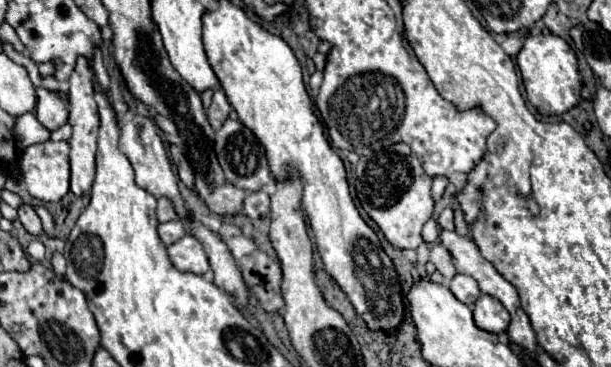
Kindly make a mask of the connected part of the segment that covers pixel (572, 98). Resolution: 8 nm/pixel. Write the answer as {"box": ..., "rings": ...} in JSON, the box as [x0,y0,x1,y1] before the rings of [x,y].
{"box":[517,34,581,114],"rings":[[[529,34],[523,40],[523,48],[517,54],[517,66],[523,76],[527,100],[537,108],[539,114],[563,114],[579,104],[581,100],[581,76],[577,58],[571,46],[555,34]]]}

